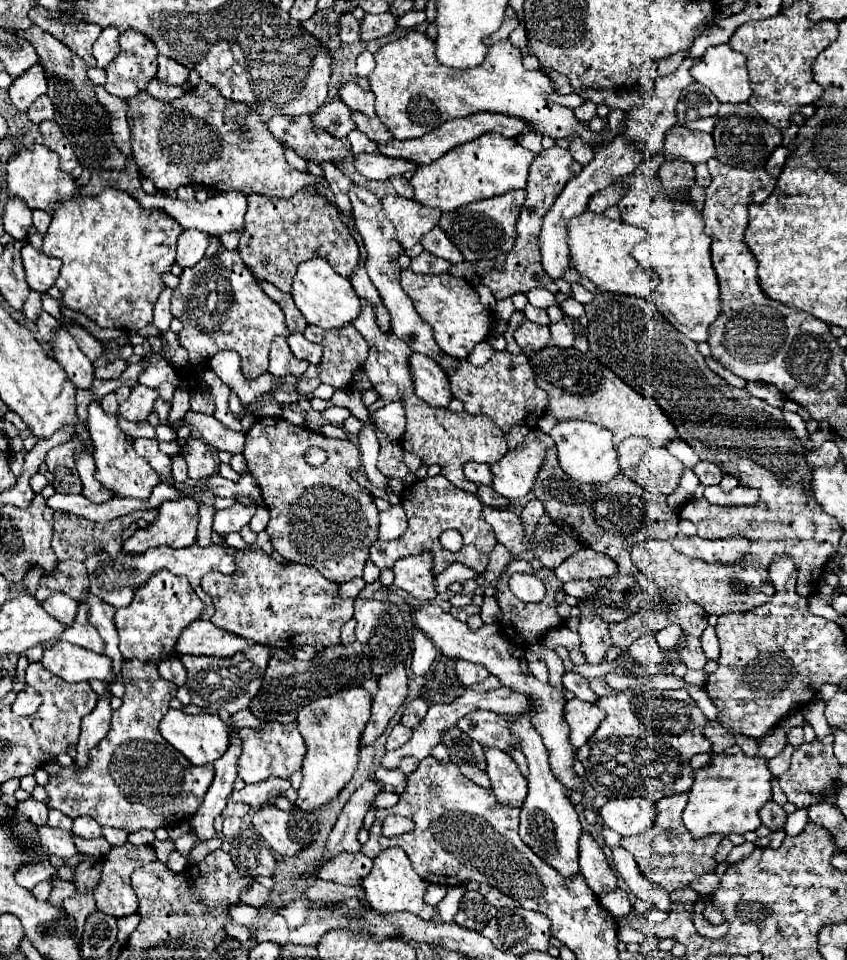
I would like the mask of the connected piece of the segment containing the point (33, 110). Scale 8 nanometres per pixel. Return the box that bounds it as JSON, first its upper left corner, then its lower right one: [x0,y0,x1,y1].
[28,94,54,124]

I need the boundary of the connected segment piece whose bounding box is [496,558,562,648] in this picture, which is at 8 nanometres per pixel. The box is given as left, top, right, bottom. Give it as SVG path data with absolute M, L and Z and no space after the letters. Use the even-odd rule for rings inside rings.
M514 558L514 560L508 564L508 568L504 570L504 574L500 576L500 580L496 582L496 588L498 588L496 600L498 600L500 610L502 610L502 626L500 626L500 628L502 628L502 632L506 634L506 638L508 638L514 646L518 646L518 648L528 648L530 644L540 642L548 630L556 628L556 626L562 622L560 616L556 614L556 602L554 602L554 594L556 594L558 590L562 590L562 582L556 578L554 570L548 570L548 568L534 570L528 560ZM514 572L528 572L528 574L538 576L538 578L544 582L544 586L546 586L546 596L544 596L544 600L542 600L542 602L536 602L536 604L528 604L528 602L518 600L518 598L510 592L510 588L508 588L508 580L510 580L510 576L512 576Z

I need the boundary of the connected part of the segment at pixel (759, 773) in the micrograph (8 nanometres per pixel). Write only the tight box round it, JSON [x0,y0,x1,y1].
[682,750,772,838]

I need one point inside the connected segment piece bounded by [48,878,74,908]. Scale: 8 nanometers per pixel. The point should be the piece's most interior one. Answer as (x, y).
(62, 889)

